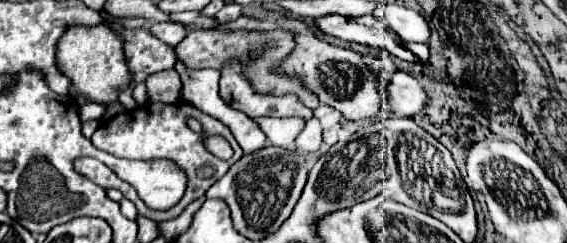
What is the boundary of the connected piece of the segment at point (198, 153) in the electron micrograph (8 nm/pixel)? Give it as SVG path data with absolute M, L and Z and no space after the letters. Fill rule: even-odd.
M176 101L176 103L148 103L148 105L138 107L138 109L122 111L122 113L118 113L118 115L110 117L108 121L104 121L104 123L94 131L94 135L92 135L92 145L98 147L98 149L102 149L102 151L106 151L106 153L110 153L110 155L114 155L114 157L122 157L122 159L142 159L142 161L170 159L170 161L174 161L174 163L186 173L188 185L186 185L186 193L184 193L184 197L180 199L180 203L174 205L170 211L152 211L152 209L148 209L148 207L144 205L144 201L138 197L136 189L134 189L130 183L126 183L126 181L122 181L120 177L116 177L110 169L106 169L104 163L98 163L96 159L78 159L76 167L78 167L78 171L80 171L82 175L86 175L88 179L92 179L96 185L100 185L100 187L104 187L104 189L118 189L118 191L122 191L122 195L136 205L138 215L148 217L148 219L152 219L152 221L156 221L156 223L168 221L168 219L176 219L194 199L202 197L202 195L230 169L230 165L232 165L238 157L242 157L242 149L240 149L240 145L236 143L234 135L230 133L230 129L228 129L226 125L222 125L220 121L216 121L216 119L210 117L210 115L200 113L198 109L194 109L194 105L184 103L184 101ZM188 117L202 121L202 127L204 127L206 133L210 133L210 135L222 135L222 137L232 145L232 149L234 149L232 159L224 161L224 159L218 159L218 157L214 157L212 153L208 153L208 151L204 149L204 145L202 145L202 137L200 137L198 133L194 133L194 131L186 125L186 119L188 119Z

